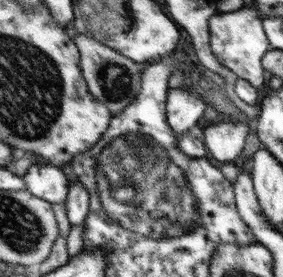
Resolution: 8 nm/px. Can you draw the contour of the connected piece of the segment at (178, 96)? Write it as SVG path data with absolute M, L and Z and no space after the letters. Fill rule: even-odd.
M185 87L172 88L167 93L167 122L176 133L212 122L212 111L203 98L195 97Z

